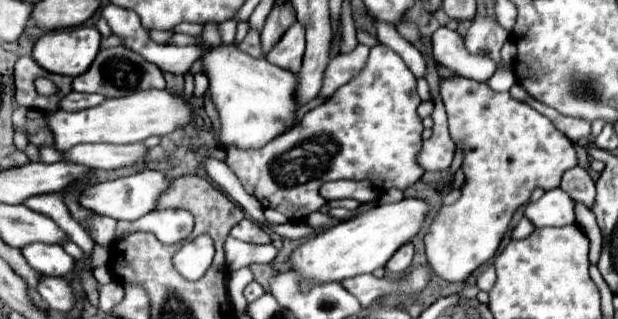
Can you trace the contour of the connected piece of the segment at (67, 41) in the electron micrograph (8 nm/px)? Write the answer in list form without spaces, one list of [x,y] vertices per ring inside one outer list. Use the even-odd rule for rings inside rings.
[[[86,26],[48,32],[34,44],[32,58],[50,72],[74,78],[90,68],[100,50],[100,40],[100,32]]]

